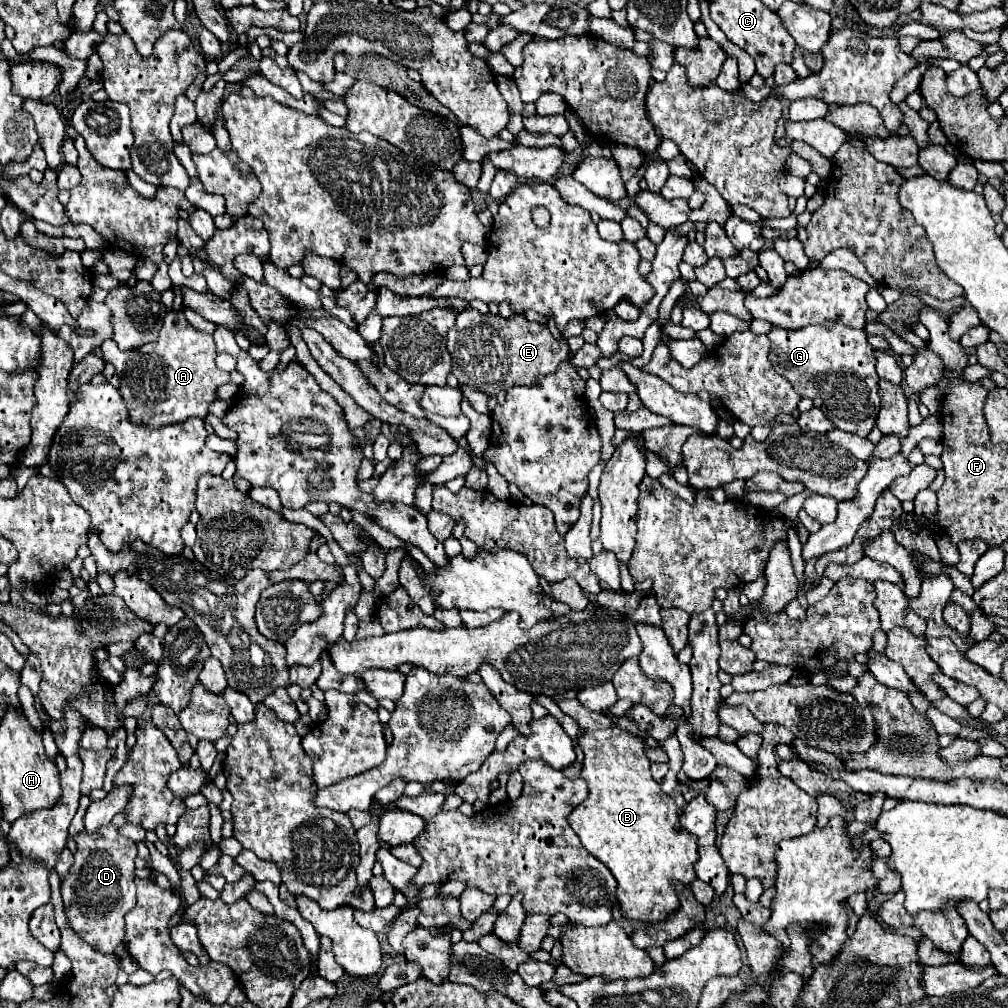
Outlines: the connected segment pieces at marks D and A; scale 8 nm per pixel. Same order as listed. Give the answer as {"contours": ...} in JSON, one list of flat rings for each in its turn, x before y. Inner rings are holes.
{"contours":[[[114,824,102,826,96,832,82,830,76,840,76,854,70,872,60,880,60,892,64,900,64,912,72,930,88,942,100,954,114,954,116,946,124,940,124,916,136,906,136,886,134,886,134,860,138,858,136,842,122,836]],[[170,310,164,316,156,342,136,350,120,350,114,340,104,340,100,350,102,360,112,364,120,376,120,396,128,406,128,418,132,418,136,426,148,426,150,430,182,422,190,416,204,418,208,414,208,404,216,400,216,388,230,382,230,374,214,364,214,338,196,330,184,318,182,310]]]}

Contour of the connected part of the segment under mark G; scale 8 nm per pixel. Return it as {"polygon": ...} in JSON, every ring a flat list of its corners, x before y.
{"polygon":[[842,324,806,326,802,330,784,330,774,326,768,332,768,338,768,360,774,370,792,382,792,388,800,396,810,398,816,408,824,410,836,428,856,436,866,436,874,428,880,408,880,376,876,374,876,356,864,330]]}

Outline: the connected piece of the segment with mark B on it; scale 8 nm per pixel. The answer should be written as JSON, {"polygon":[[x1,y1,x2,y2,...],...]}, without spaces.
{"polygon":[[616,726,606,730,582,730,576,738,576,744,584,752,582,762,582,778,588,784,588,798,580,802,568,816,568,824,580,836,584,848,594,854,600,862,608,866,608,870,618,880,616,900,626,918,636,918,642,922,656,922,666,918,670,912,678,908,678,896,670,886,670,880,680,880,682,884,690,884,694,874,694,862,698,860,696,836,686,832,678,822,678,808,674,800,660,790,660,786,652,780,650,760,644,754,642,738,622,732]]}

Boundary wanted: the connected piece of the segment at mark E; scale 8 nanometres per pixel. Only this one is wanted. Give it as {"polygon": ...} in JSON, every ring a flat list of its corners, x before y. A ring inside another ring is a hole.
{"polygon":[[466,308,456,316,456,324,448,330,448,350,452,354,452,374,460,384,472,386,488,396,514,386,530,386,538,376,552,374,556,366,568,358,568,344,554,340,550,330,540,322,528,320,524,314,502,318,500,314,480,314]]}

